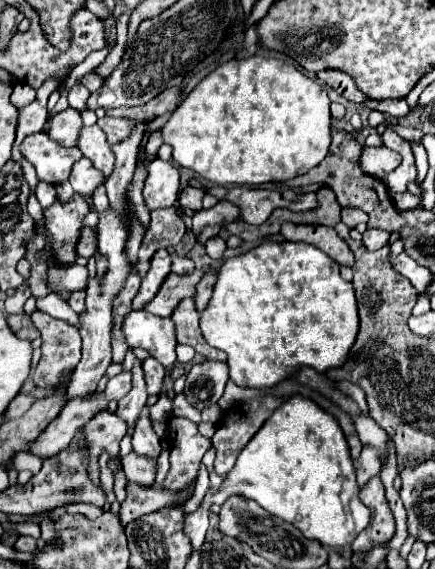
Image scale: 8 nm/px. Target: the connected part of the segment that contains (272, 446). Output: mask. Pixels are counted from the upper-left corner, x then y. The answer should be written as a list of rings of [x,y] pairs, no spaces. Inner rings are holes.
[[[292,396],[240,452],[236,466],[222,484],[218,488],[210,486],[200,508],[184,516],[184,532],[188,532],[194,550],[198,550],[208,530],[210,506],[242,494],[256,500],[272,516],[294,524],[308,540],[318,540],[328,548],[340,548],[352,544],[370,522],[370,510],[362,504],[358,492],[350,450],[336,418],[312,400]]]

